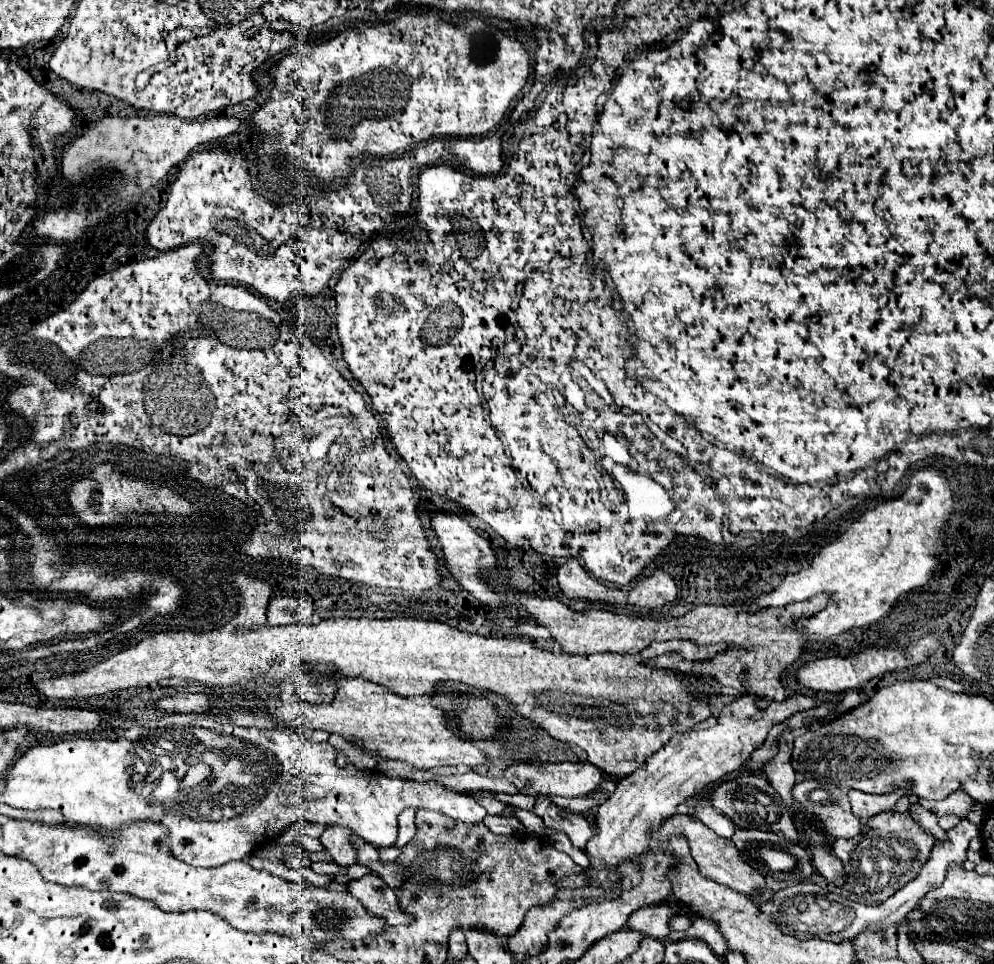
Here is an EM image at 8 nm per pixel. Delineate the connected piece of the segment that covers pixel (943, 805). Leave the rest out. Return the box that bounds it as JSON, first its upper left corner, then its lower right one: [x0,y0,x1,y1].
[918,792,974,816]

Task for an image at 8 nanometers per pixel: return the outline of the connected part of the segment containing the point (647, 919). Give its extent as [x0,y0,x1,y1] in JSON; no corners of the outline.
[626,904,680,940]

